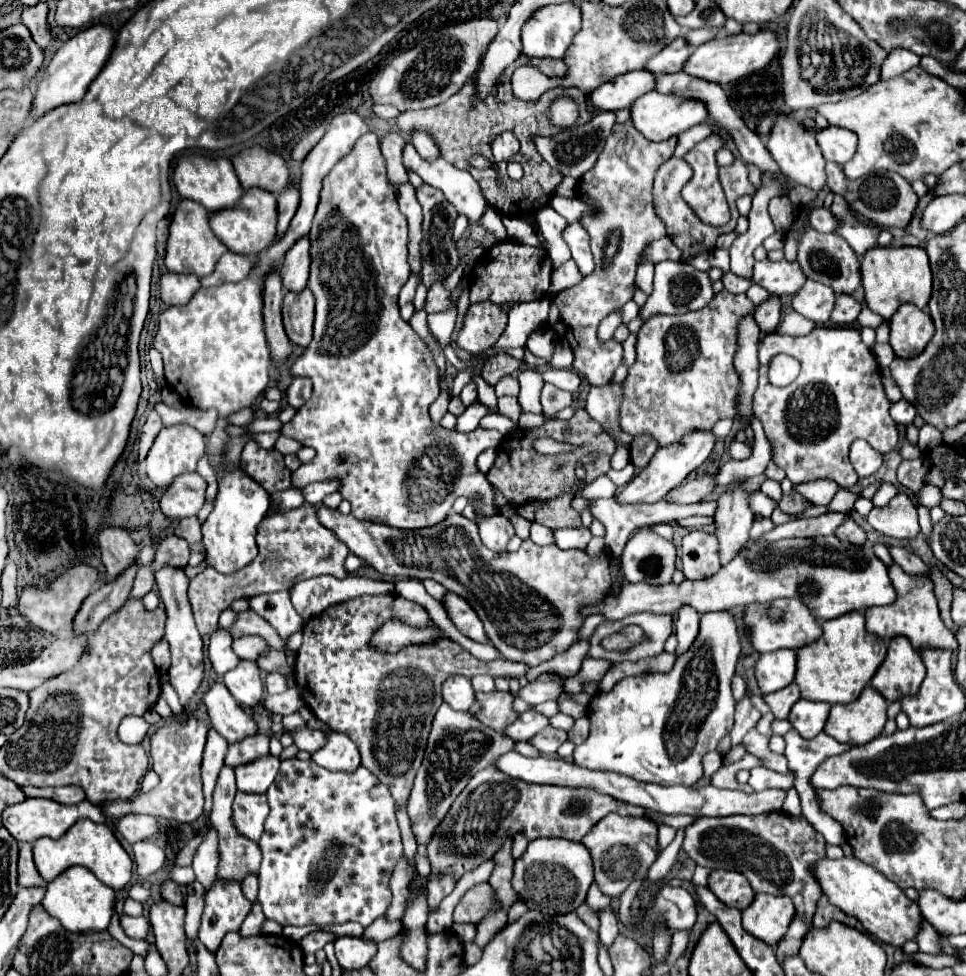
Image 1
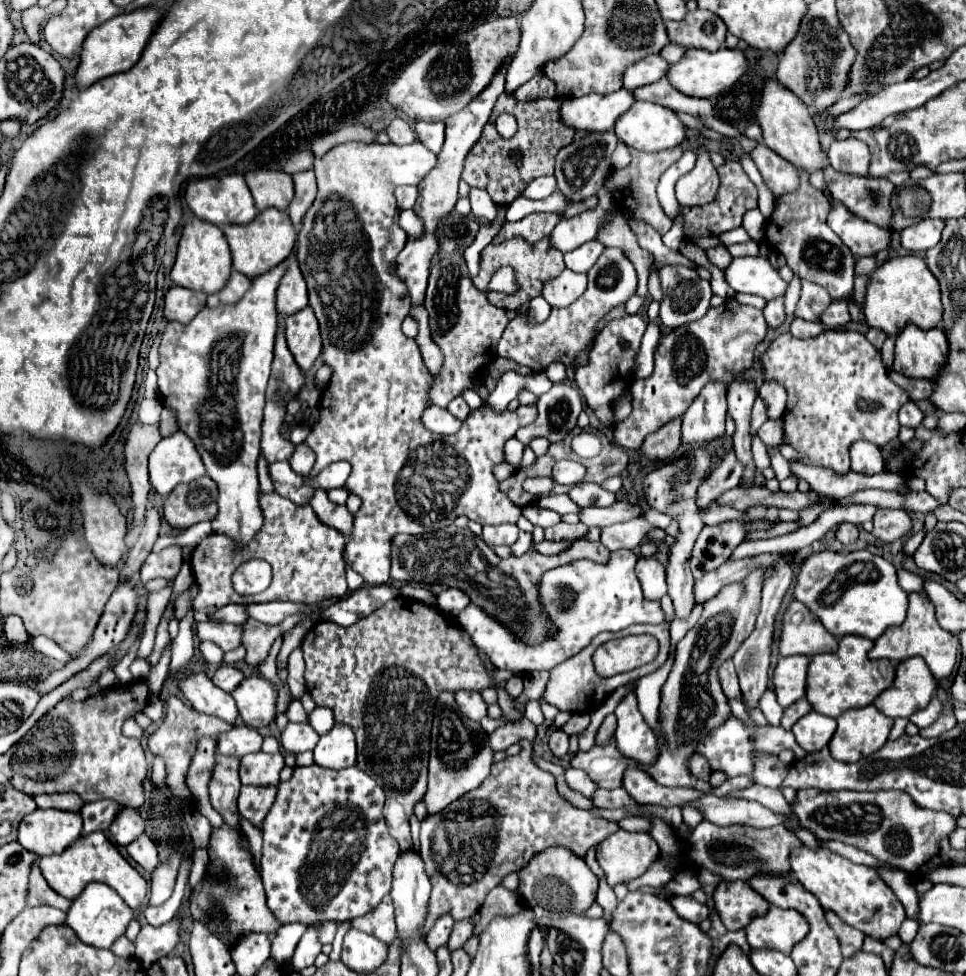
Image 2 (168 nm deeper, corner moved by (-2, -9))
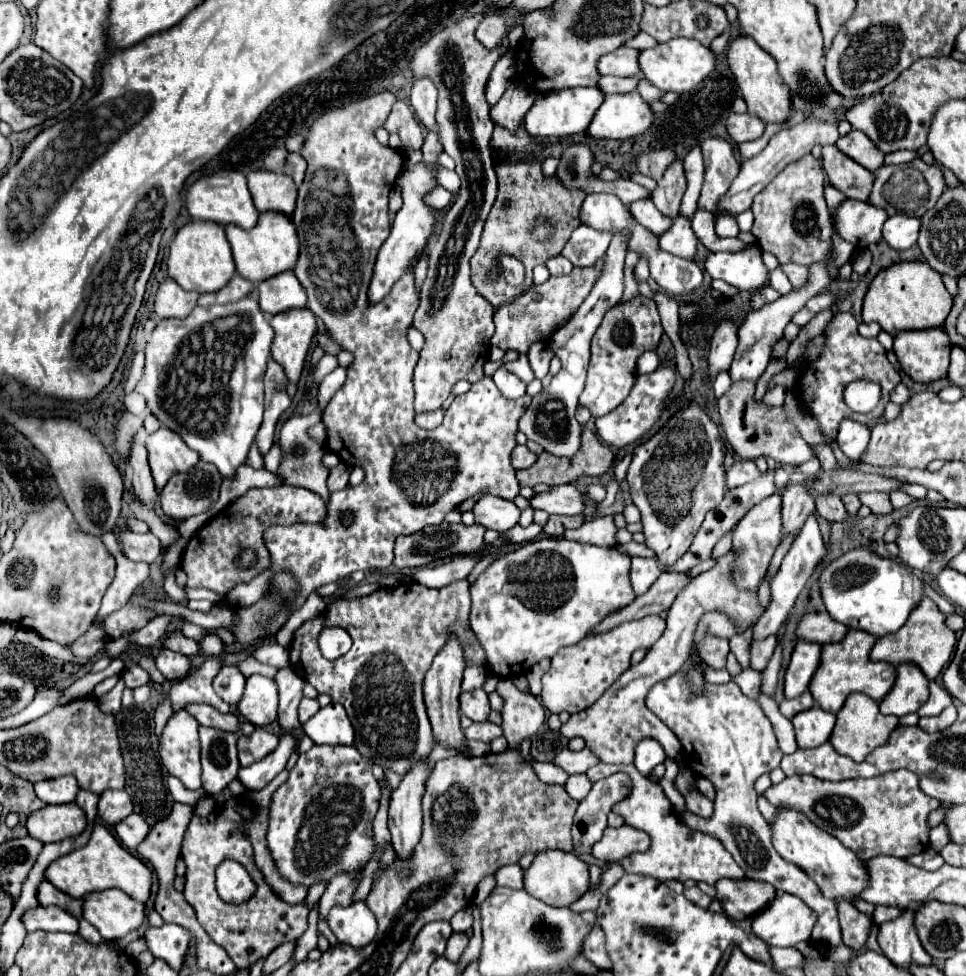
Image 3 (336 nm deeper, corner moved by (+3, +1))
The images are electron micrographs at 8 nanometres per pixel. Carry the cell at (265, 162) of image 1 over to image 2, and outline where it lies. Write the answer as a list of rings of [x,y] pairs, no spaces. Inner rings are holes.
[[[255,169],[245,173],[245,181],[259,211],[267,207],[285,211],[293,199],[293,179],[285,171]]]

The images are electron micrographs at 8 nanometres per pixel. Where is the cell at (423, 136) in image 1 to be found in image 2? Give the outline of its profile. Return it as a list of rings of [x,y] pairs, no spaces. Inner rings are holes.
[[[419,121],[415,123],[415,133],[417,133],[417,139],[429,147],[429,151],[433,151],[435,155],[441,151],[443,147],[443,131],[445,131],[445,123],[425,123],[425,121]]]

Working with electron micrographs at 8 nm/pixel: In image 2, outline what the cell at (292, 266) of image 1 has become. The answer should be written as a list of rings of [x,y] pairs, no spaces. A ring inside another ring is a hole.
[[[291,261],[291,265],[277,289],[277,313],[293,315],[293,313],[305,309],[307,305],[309,303],[307,303],[305,279],[301,275],[301,269],[297,267],[297,261]]]

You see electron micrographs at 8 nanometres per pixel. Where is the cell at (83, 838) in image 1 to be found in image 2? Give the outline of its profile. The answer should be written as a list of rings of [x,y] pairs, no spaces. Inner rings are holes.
[[[95,831],[93,835],[83,835],[75,843],[71,843],[63,853],[49,855],[39,859],[39,867],[43,871],[43,877],[47,879],[49,887],[63,895],[65,899],[75,899],[83,887],[91,881],[107,883],[113,891],[121,895],[121,899],[131,907],[137,909],[145,895],[147,895],[147,881],[123,859],[123,855],[117,851],[117,847],[105,837],[105,833]]]

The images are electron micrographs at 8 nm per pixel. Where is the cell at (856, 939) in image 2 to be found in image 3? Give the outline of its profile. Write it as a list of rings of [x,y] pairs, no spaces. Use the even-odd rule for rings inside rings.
[[[840,901],[838,909],[840,909],[840,927],[842,927],[842,941],[844,941],[844,945],[848,945],[854,951],[864,949],[866,939],[870,935],[872,919],[868,915],[860,913],[848,901]]]

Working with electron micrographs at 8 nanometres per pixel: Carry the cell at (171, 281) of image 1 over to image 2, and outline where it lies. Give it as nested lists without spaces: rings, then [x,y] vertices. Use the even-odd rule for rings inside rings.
[[[171,287],[165,295],[165,317],[169,321],[189,323],[205,307],[205,299],[207,299],[207,295],[203,291]]]

